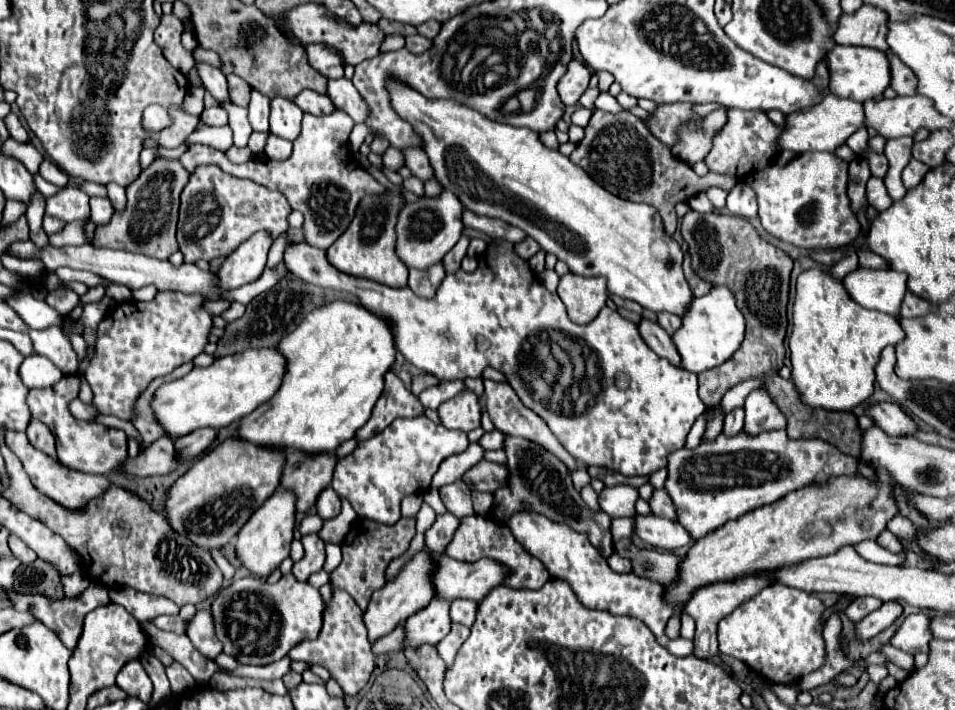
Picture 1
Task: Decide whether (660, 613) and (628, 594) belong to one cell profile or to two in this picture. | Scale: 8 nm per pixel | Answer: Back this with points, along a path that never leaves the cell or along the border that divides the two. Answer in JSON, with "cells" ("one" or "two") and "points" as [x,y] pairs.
{"cells":"one","points":[[644,603]]}

